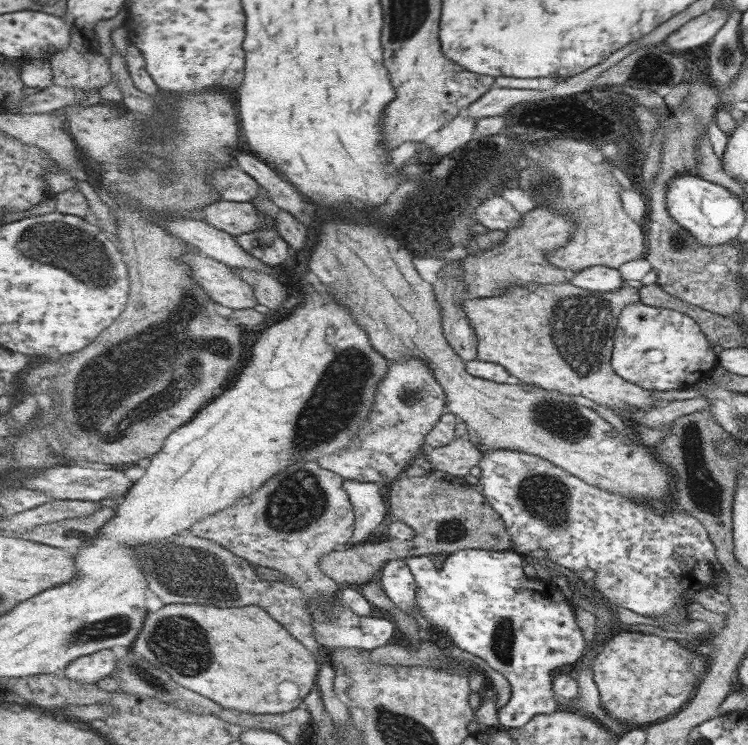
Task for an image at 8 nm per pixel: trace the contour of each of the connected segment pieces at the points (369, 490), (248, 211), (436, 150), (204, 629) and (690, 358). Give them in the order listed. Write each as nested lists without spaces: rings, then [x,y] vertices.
[[[344,480],[344,488],[356,511],[356,531],[347,543],[351,546],[364,542],[373,528],[381,525],[387,514],[387,507],[381,486],[375,483]]]
[[[221,200],[203,209],[205,220],[214,228],[235,237],[274,228],[273,214],[263,213],[252,202]]]
[[[460,115],[448,120],[438,131],[439,142],[432,148],[434,156],[445,156],[471,142],[471,138],[475,138],[474,122],[474,118]]]
[[[164,605],[158,611],[148,613],[131,649],[155,666],[167,670],[181,686],[199,692],[225,708],[255,714],[279,714],[297,708],[313,688],[319,668],[315,656],[259,606]]]
[[[640,302],[628,304],[621,309],[614,332],[610,356],[610,367],[623,380],[636,384],[645,390],[673,390],[693,387],[709,378],[717,366],[716,355],[707,344],[707,339],[691,317],[681,312],[643,305]]]

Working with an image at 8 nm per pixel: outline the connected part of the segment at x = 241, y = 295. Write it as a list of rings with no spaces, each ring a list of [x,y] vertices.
[[[196,249],[185,253],[180,260],[191,267],[196,283],[220,306],[247,310],[257,306],[254,287],[235,268]]]

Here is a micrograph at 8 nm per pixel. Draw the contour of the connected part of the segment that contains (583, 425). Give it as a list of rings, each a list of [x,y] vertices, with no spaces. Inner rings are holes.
[[[331,218],[331,220],[325,220],[321,222],[319,230],[317,230],[317,242],[309,254],[309,272],[312,272],[317,276],[317,280],[325,288],[325,292],[329,292],[339,304],[347,307],[351,312],[353,312],[353,318],[361,324],[361,328],[365,328],[365,332],[369,332],[369,340],[373,340],[373,348],[377,348],[377,352],[381,352],[381,356],[385,356],[388,360],[400,360],[401,358],[416,358],[417,360],[424,361],[424,363],[431,369],[432,375],[437,379],[437,384],[444,388],[445,396],[447,397],[446,410],[449,413],[453,413],[454,416],[460,421],[465,423],[467,428],[467,438],[478,448],[479,451],[499,451],[499,450],[513,450],[523,453],[531,453],[533,456],[540,457],[543,460],[547,460],[550,464],[556,465],[558,468],[564,469],[565,472],[571,473],[572,476],[579,477],[581,481],[588,482],[590,485],[596,485],[597,488],[602,488],[605,492],[612,494],[617,494],[627,498],[627,500],[637,501],[639,504],[649,505],[649,500],[659,500],[663,502],[665,496],[663,496],[663,488],[667,488],[667,470],[655,460],[649,456],[649,451],[651,448],[645,448],[641,445],[639,441],[632,441],[629,438],[615,432],[605,420],[601,420],[595,411],[591,408],[585,406],[579,406],[575,404],[569,395],[564,395],[561,393],[555,393],[554,391],[546,391],[545,389],[528,385],[525,383],[520,383],[516,385],[511,384],[499,384],[490,380],[483,380],[474,377],[472,373],[469,373],[465,368],[464,361],[455,354],[455,351],[447,344],[445,338],[441,338],[441,316],[439,316],[439,306],[435,302],[435,296],[433,296],[433,288],[431,288],[431,283],[423,282],[419,278],[417,272],[413,272],[413,266],[411,266],[411,254],[403,248],[401,242],[397,242],[395,238],[391,238],[383,228],[375,226],[375,224],[369,224],[367,230],[359,230],[359,225],[357,222],[345,222],[344,220],[339,220],[337,218]],[[391,256],[403,256],[405,262],[369,262],[369,260],[383,260],[383,258],[391,258]],[[401,272],[413,272],[413,276],[393,276],[393,274],[401,274]]]

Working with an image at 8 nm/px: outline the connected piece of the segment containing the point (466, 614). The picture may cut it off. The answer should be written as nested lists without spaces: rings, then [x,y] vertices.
[[[456,550],[447,555],[441,568],[437,568],[437,560],[433,560],[433,556],[409,556],[401,560],[415,578],[416,602],[419,606],[417,614],[424,630],[433,630],[439,632],[439,636],[448,636],[451,644],[461,648],[463,652],[481,658],[508,680],[511,696],[507,704],[497,711],[502,728],[517,729],[533,716],[551,714],[559,708],[562,700],[552,691],[553,676],[557,676],[557,672],[573,669],[580,663],[581,656],[585,656],[590,650],[575,620],[573,599],[565,596],[565,592],[555,587],[551,580],[525,577],[522,570],[524,555],[513,550]]]

